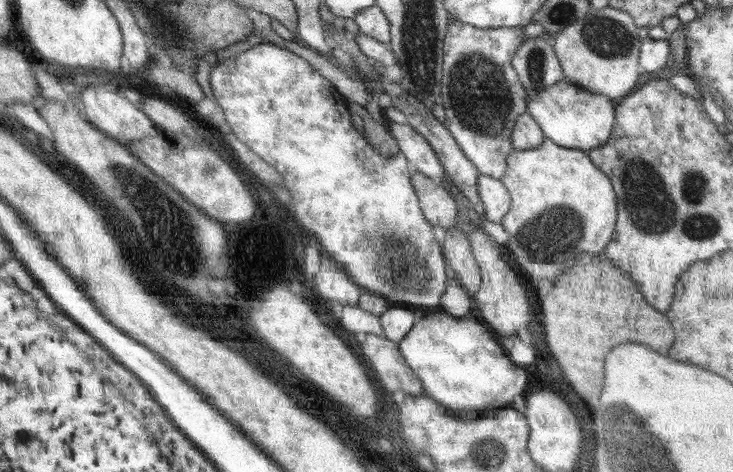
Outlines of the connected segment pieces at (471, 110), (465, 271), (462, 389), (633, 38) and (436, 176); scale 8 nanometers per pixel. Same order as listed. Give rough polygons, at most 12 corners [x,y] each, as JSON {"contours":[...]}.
{"contours":[[[452,21],[443,40],[446,127],[501,180],[528,90],[524,27]],[[446,229],[444,256],[468,294],[481,285],[481,270],[468,234]],[[398,306],[379,319],[425,394],[456,414],[528,384],[478,319]],[[606,6],[555,34],[571,83],[611,99],[636,88],[641,44]],[[384,121],[415,170],[440,184],[447,173],[424,136]]]}

